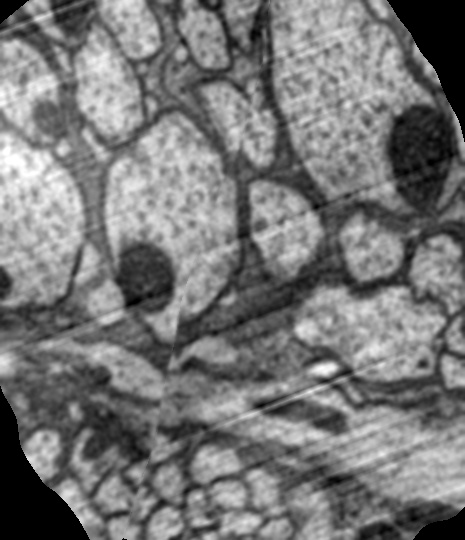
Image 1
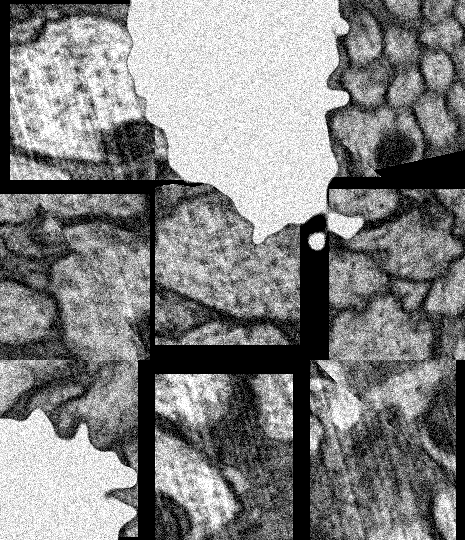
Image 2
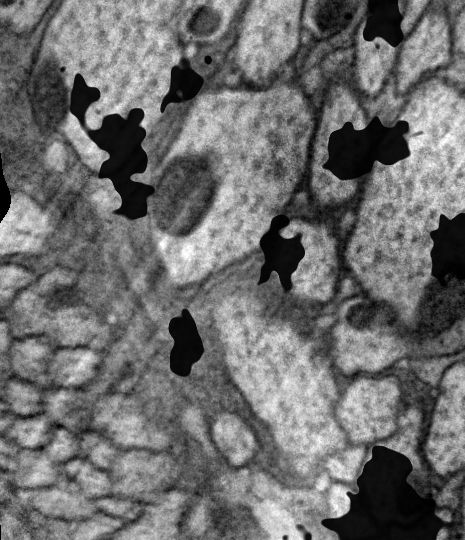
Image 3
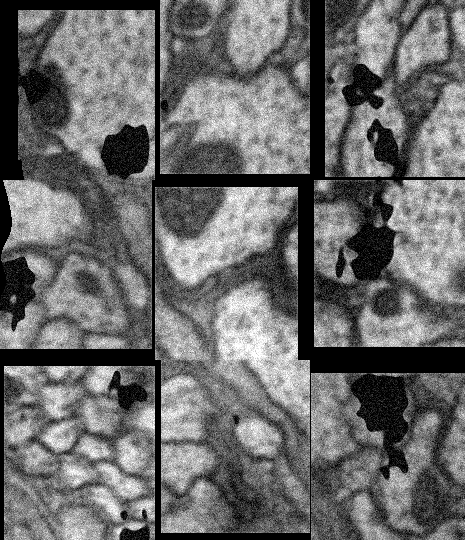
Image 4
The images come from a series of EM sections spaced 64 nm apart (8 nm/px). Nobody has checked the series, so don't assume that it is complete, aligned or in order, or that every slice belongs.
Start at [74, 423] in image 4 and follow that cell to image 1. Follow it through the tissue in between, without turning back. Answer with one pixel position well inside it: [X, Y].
[165, 524]

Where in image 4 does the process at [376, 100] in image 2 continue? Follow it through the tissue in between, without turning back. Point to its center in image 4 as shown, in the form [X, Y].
[60, 344]

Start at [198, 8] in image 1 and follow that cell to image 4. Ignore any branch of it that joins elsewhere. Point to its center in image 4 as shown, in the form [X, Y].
[378, 33]

